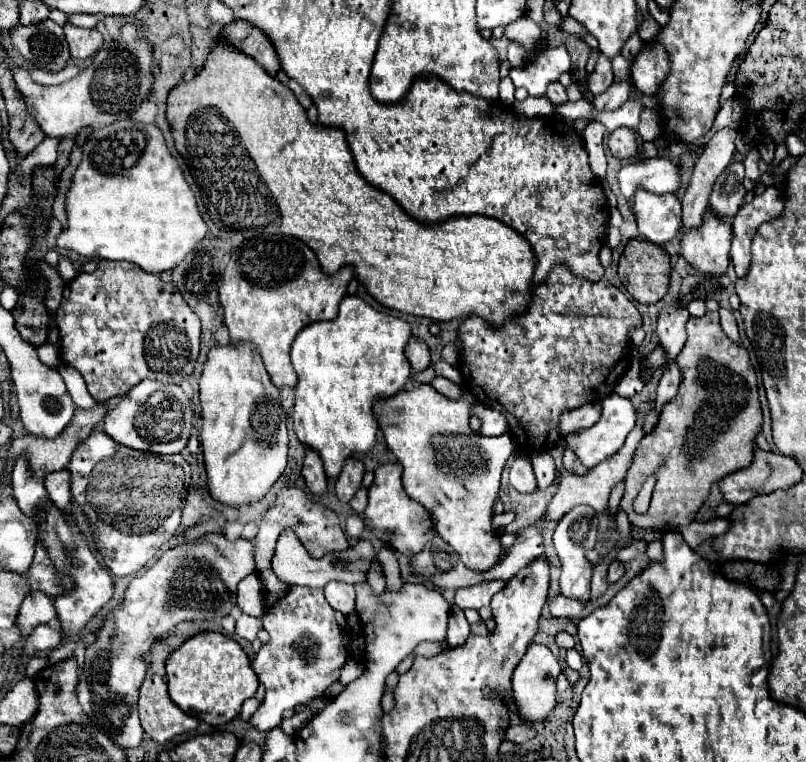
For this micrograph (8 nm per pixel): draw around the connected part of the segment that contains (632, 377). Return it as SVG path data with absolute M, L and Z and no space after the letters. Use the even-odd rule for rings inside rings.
M645 358L631 360L631 372L623 374L623 378L619 380L619 386L617 386L619 396L631 398L631 396L635 396L635 394L639 394L643 390L643 386L645 386L645 382L641 380L643 366L645 366Z

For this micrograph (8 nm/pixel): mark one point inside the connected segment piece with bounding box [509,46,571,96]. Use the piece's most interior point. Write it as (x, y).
(548, 64)

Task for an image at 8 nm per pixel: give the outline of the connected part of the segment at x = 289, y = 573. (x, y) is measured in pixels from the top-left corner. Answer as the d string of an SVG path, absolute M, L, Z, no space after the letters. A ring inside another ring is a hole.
M287 528L281 532L279 542L277 542L277 550L275 556L271 560L271 568L275 572L275 576L287 584L287 586L309 586L309 588L323 588L327 582L331 580L341 580L347 584L355 584L355 582L363 582L365 574L369 570L369 564L373 560L373 546L369 540L359 540L355 546L351 546L349 550L343 552L331 552L325 554L323 558L311 558L309 552L303 548L301 540L297 538L297 534Z

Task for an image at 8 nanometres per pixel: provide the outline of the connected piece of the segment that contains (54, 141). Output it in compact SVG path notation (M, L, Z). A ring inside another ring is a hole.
M45 138L43 144L37 146L35 152L31 152L31 160L37 164L49 164L51 158L57 156L57 146L59 146L61 138Z

